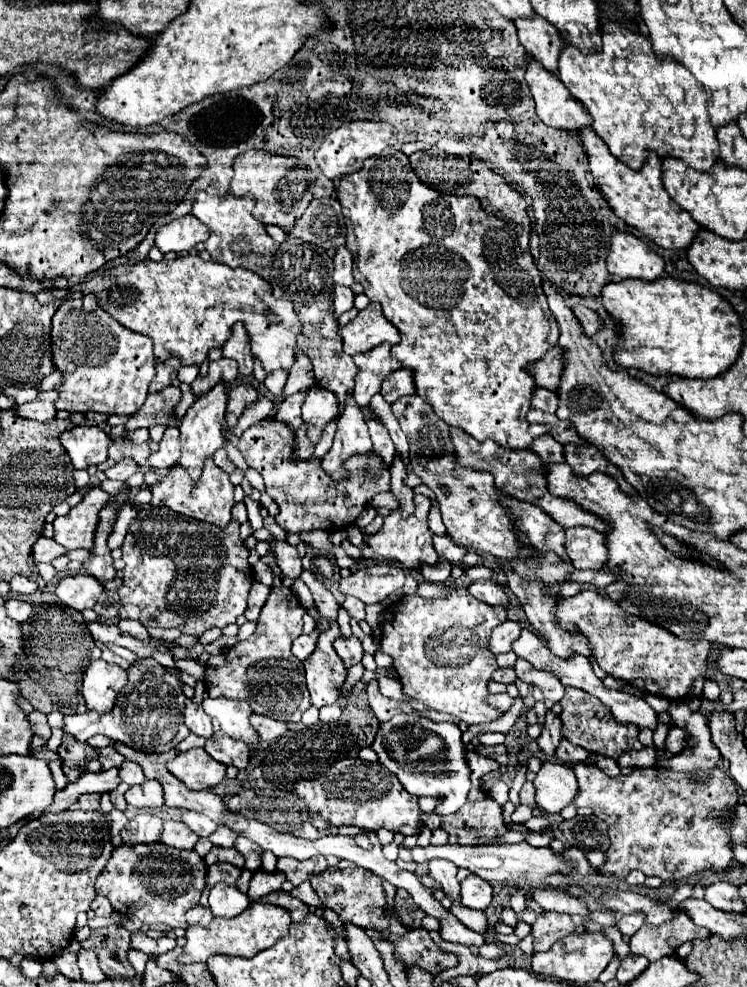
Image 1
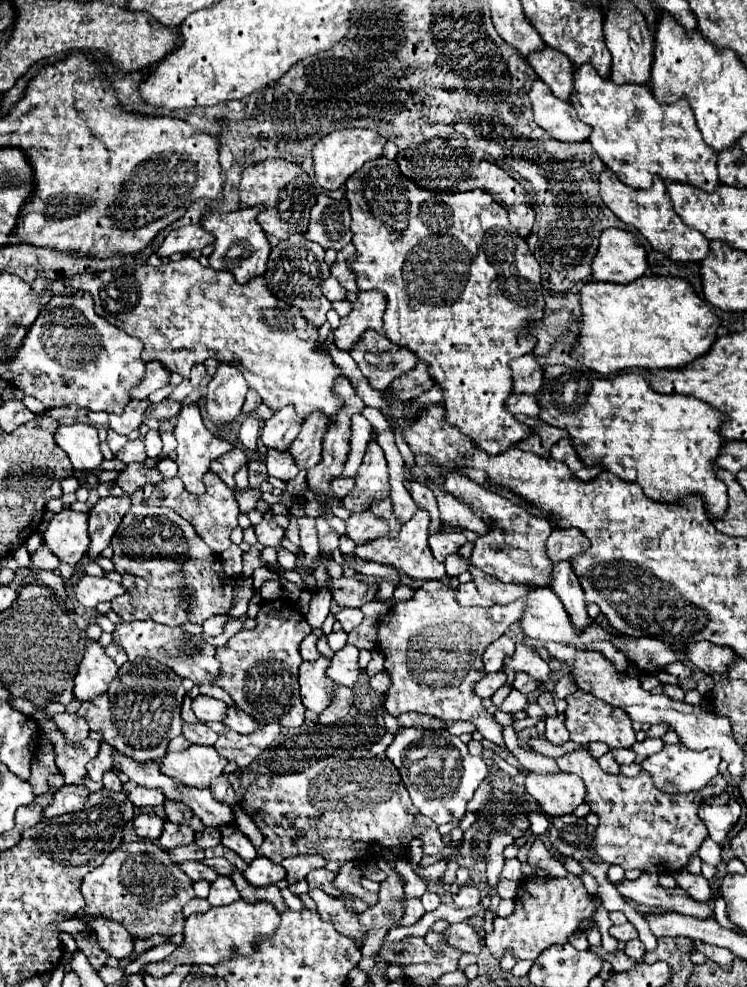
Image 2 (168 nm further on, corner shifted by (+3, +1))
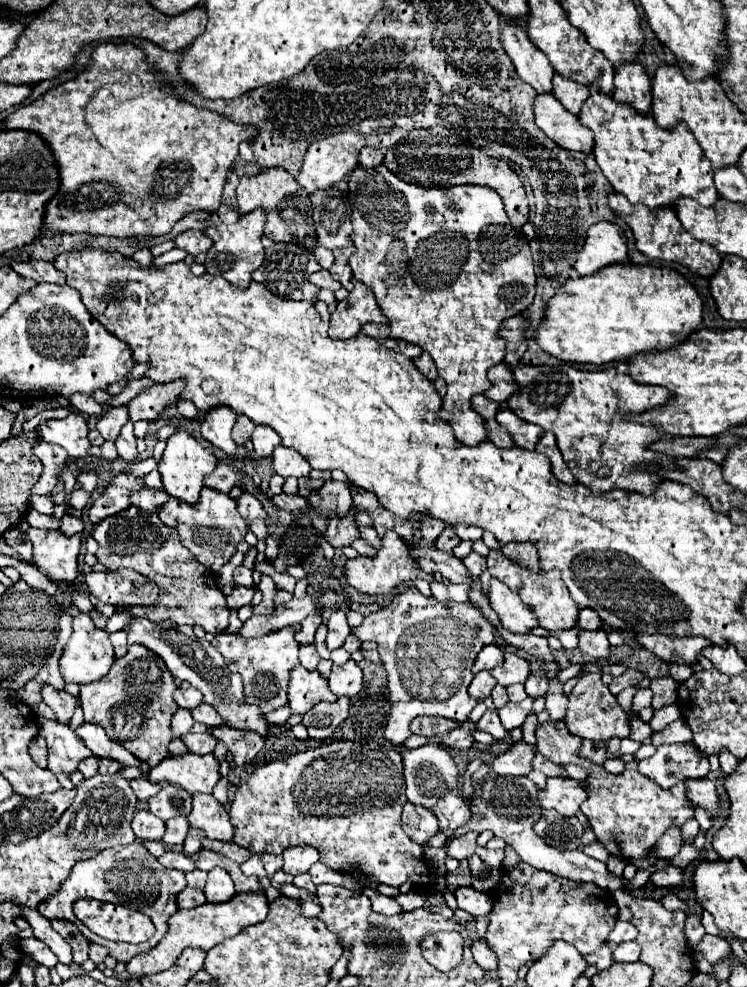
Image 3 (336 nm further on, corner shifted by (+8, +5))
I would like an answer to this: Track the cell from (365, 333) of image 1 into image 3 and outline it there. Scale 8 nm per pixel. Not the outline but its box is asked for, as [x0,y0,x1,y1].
[329,280,387,338]

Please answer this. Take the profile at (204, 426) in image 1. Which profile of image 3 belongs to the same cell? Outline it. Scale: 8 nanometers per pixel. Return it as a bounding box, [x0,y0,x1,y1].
[159,426,217,502]

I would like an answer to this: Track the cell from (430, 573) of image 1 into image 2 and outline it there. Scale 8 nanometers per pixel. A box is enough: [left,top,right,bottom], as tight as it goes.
[444,554,472,576]

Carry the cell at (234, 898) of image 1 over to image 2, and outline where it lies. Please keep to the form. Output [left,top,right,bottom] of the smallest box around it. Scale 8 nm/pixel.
[208,876,240,906]

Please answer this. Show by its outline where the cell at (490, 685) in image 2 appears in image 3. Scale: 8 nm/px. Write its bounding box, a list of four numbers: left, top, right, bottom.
[469,670,497,700]

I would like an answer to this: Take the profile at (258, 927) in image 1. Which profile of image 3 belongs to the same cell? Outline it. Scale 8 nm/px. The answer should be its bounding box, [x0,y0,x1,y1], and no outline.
[165,891,269,958]

